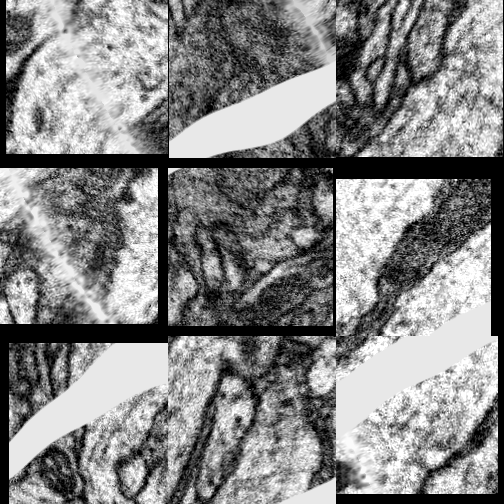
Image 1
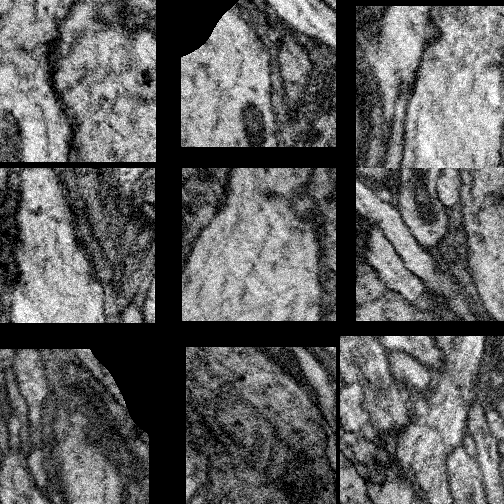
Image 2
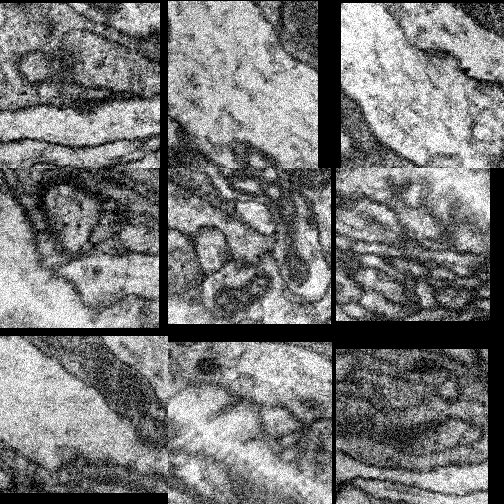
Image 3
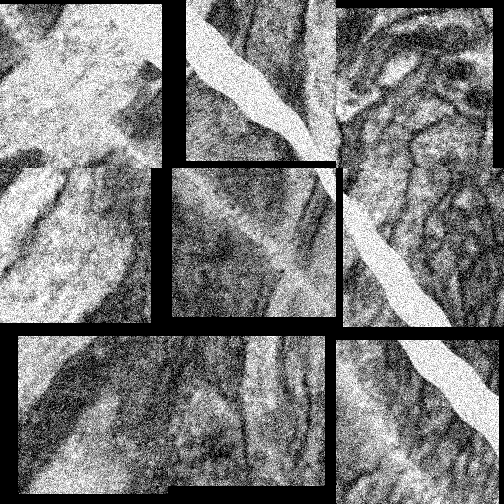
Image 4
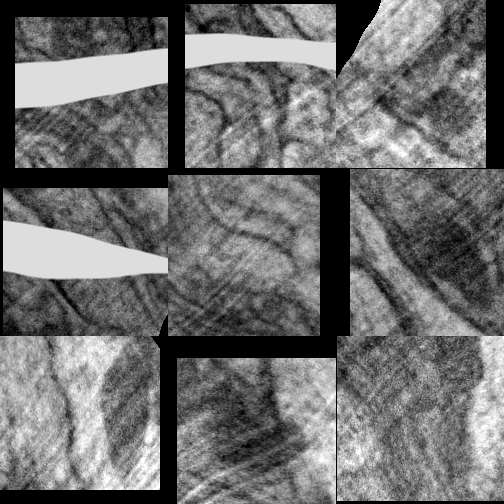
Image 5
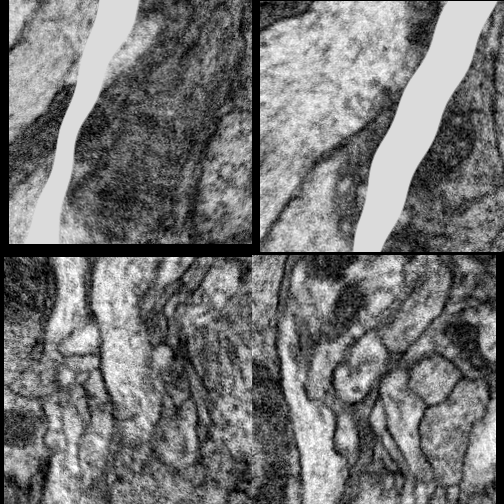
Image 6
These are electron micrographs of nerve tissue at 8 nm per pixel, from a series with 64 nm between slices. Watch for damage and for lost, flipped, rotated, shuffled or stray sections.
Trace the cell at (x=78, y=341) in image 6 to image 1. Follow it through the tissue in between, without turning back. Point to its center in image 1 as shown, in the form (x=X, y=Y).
(x=323, y=375)

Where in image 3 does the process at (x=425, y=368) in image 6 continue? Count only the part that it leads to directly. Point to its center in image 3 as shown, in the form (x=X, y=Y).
(x=211, y=247)

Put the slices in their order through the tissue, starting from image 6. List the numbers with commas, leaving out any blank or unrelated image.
6, 5, 4, 3, 2, 1

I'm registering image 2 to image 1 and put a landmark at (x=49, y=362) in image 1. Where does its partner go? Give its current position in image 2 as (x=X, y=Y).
(x=14, y=393)

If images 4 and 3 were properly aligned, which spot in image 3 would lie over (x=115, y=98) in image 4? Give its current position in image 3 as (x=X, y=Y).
(x=216, y=123)

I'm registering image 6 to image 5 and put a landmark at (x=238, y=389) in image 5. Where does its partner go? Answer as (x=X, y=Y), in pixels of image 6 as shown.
(x=367, y=152)

